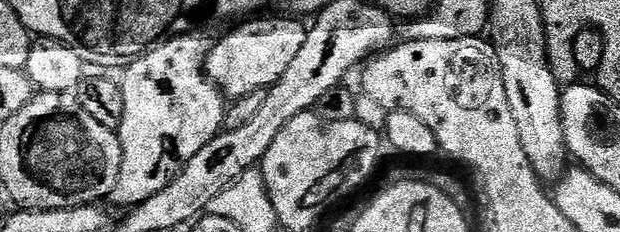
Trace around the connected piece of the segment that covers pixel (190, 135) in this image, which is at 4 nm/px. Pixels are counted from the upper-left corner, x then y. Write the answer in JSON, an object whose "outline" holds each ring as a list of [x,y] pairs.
{"outline":[[[194,33],[168,37],[150,47],[131,66],[124,69],[121,83],[123,92],[123,115],[117,131],[123,163],[117,176],[117,184],[109,199],[110,205],[130,208],[140,206],[149,196],[157,196],[178,174],[224,129],[223,117],[227,115],[225,95],[207,77],[204,66],[209,42],[195,38]]]}

